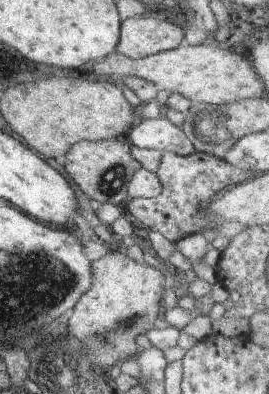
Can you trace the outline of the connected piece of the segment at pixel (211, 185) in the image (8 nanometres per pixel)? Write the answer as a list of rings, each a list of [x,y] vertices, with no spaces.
[[[197,151],[185,156],[164,153],[156,175],[161,181],[162,192],[165,192],[165,196],[169,196],[169,192],[173,192],[173,196],[189,196],[193,204],[206,204],[233,185],[247,180],[247,172],[243,172],[243,169],[233,166],[224,158],[220,159],[216,156],[209,156],[209,153]]]

